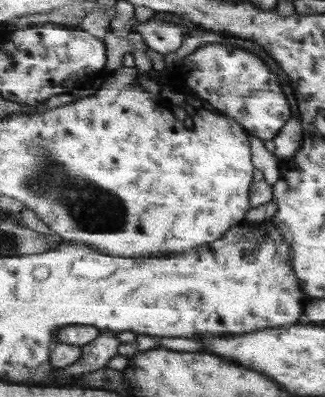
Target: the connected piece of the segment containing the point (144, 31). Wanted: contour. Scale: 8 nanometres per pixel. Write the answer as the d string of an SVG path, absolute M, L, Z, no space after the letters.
M134 17L131 21L131 30L137 30L144 38L147 38L146 42L150 48L166 56L174 55L184 46L184 30L170 22L149 19L142 23L136 21Z

